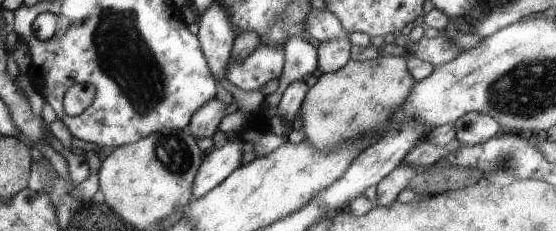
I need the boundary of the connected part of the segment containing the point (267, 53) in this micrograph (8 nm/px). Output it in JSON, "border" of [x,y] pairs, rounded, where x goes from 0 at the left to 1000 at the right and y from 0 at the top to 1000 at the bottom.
{"border":[[[471,186],[442,251],[426,251],[419,234],[406,273],[405,338],[435,390],[468,390],[478,355],[504,338],[511,303],[509,190]]]}

